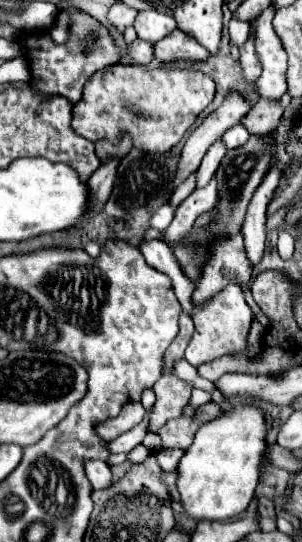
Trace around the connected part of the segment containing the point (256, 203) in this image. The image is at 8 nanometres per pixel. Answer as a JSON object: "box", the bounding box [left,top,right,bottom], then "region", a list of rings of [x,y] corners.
{"box":[243,162,281,264],"region":[[[273,162],[273,166],[269,168],[269,172],[265,174],[263,182],[259,184],[259,188],[255,190],[249,206],[247,206],[247,214],[245,214],[245,222],[243,222],[243,238],[245,238],[245,250],[247,250],[247,258],[251,260],[251,264],[259,264],[261,256],[263,256],[263,248],[265,248],[265,212],[267,212],[267,204],[273,196],[273,190],[277,188],[281,178],[279,172],[279,164]]]}

